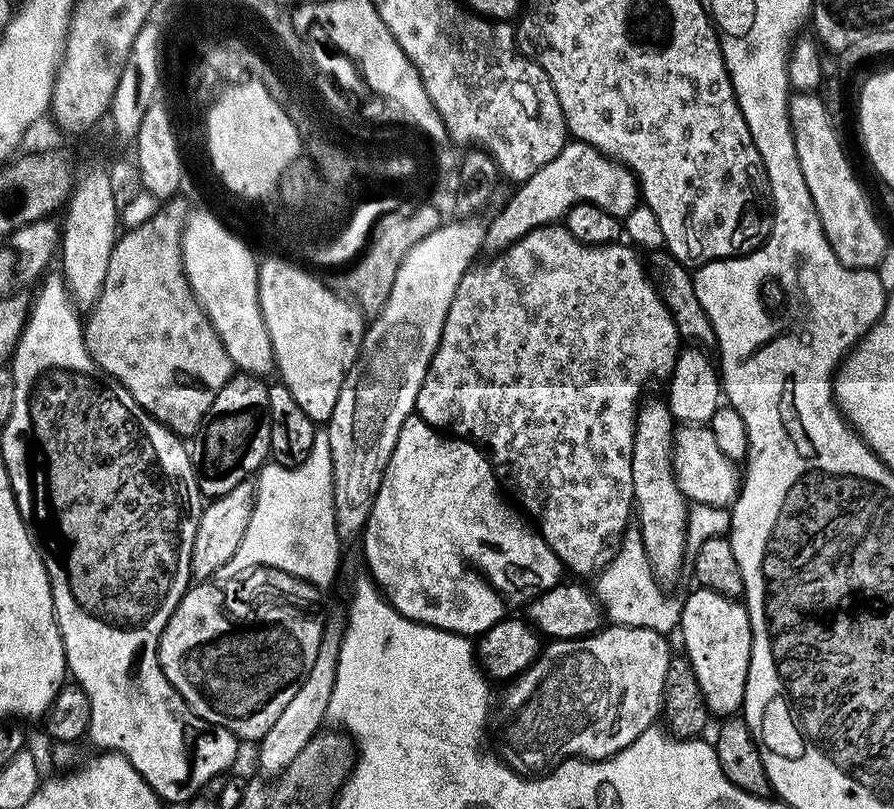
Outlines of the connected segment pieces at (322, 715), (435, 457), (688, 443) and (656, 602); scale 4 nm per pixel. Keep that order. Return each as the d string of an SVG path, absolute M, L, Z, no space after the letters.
M329 627L320 639L318 655L314 660L313 669L306 676L302 689L294 694L293 701L282 710L281 717L266 732L258 742L258 764L265 777L275 778L288 768L306 746L306 742L319 733L321 722L325 721L328 712L330 694L333 693L334 678L337 677L337 660L340 653L340 637L342 635L339 627Z
M415 414L402 422L402 430L398 430L398 442L394 446L394 454L390 454L390 462L384 471L382 482L378 486L378 494L374 498L372 508L368 512L368 525L362 533L364 540L364 560L368 563L367 575L380 589L385 600L391 604L398 614L410 618L419 624L429 624L431 628L441 628L447 632L457 632L460 636L479 637L490 630L499 620L509 615L511 608L527 605L538 594L550 590L561 583L562 565L550 546L540 537L539 531L524 525L525 517L505 497L498 487L496 475L492 473L492 463L484 457L468 440L457 440L451 434L430 427L427 422Z
M679 425L673 431L672 468L679 489L691 503L729 507L739 495L739 467L722 453L714 432L707 425Z
M627 529L617 550L618 554L614 554L595 577L594 595L601 603L605 617L619 627L652 629L664 635L673 633L680 624L683 597L667 597L661 589L663 587L653 574L639 529Z

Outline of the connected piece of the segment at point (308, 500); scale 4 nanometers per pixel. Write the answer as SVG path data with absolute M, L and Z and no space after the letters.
M317 431L314 446L306 462L302 462L297 468L287 468L275 462L265 463L255 477L254 487L256 501L250 514L250 526L246 526L242 546L234 550L234 558L230 558L226 566L222 566L219 575L227 581L241 575L242 570L277 568L286 574L297 576L299 580L310 582L321 590L327 589L327 584L334 583L336 575L340 572L340 543L342 543L340 532L336 529L336 507L332 497L332 459L327 431Z

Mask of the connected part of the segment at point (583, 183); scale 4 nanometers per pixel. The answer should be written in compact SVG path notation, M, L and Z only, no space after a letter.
M581 140L565 143L558 158L546 162L538 174L530 174L530 178L526 178L517 188L520 189L505 202L504 209L493 220L487 221L485 249L507 250L530 230L563 221L564 215L576 204L593 204L614 217L623 218L642 200L640 185L631 170Z

